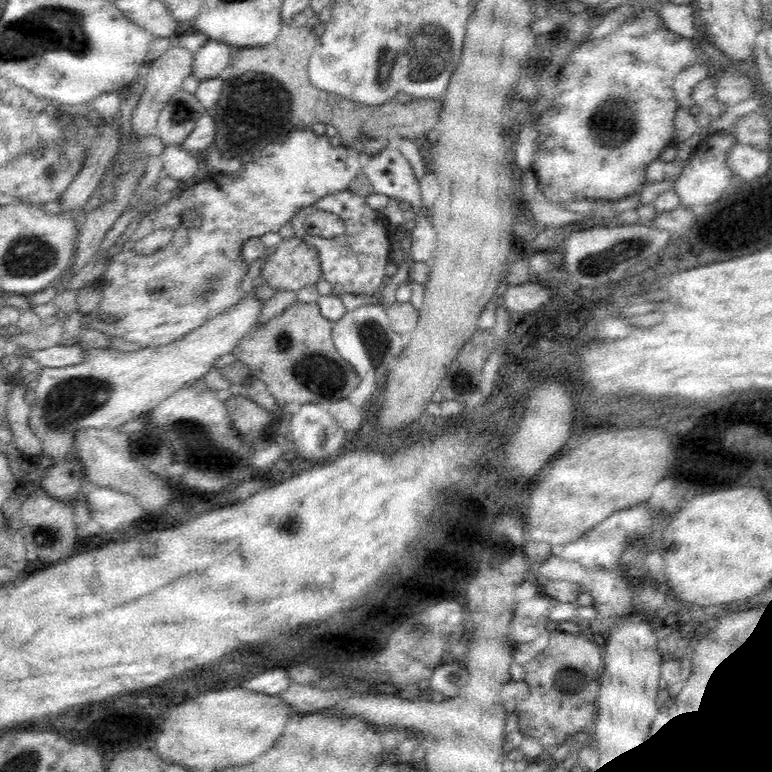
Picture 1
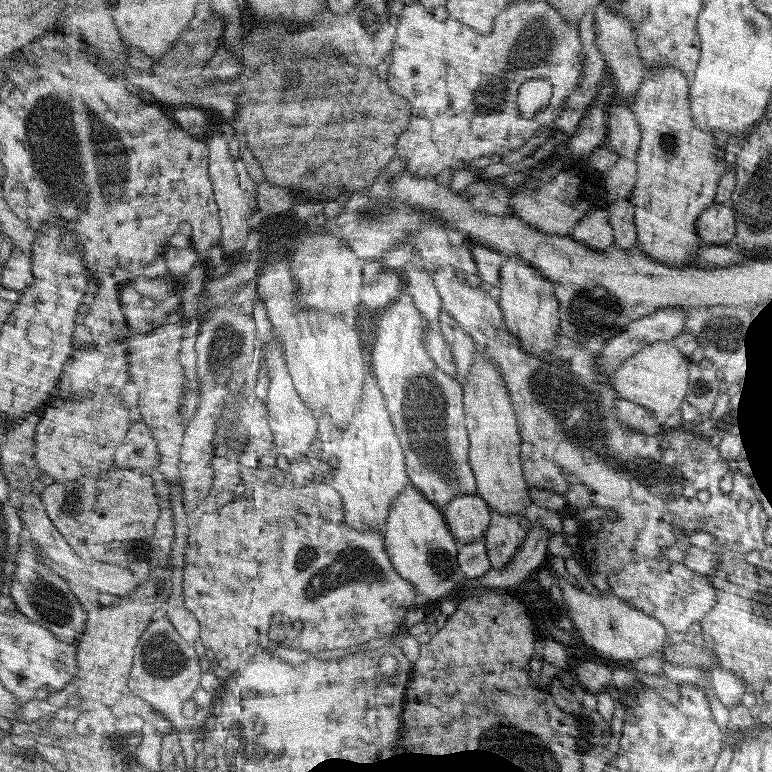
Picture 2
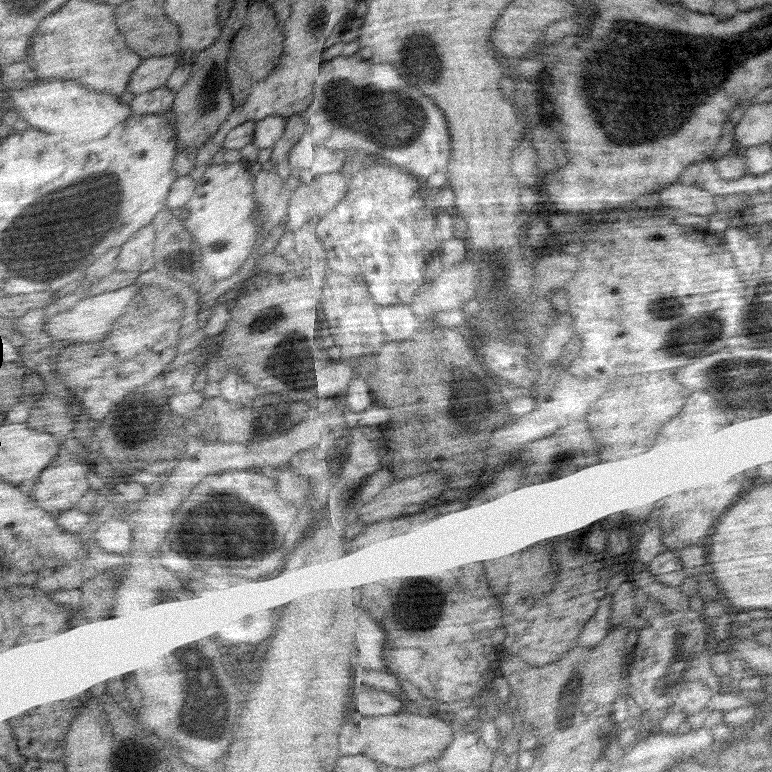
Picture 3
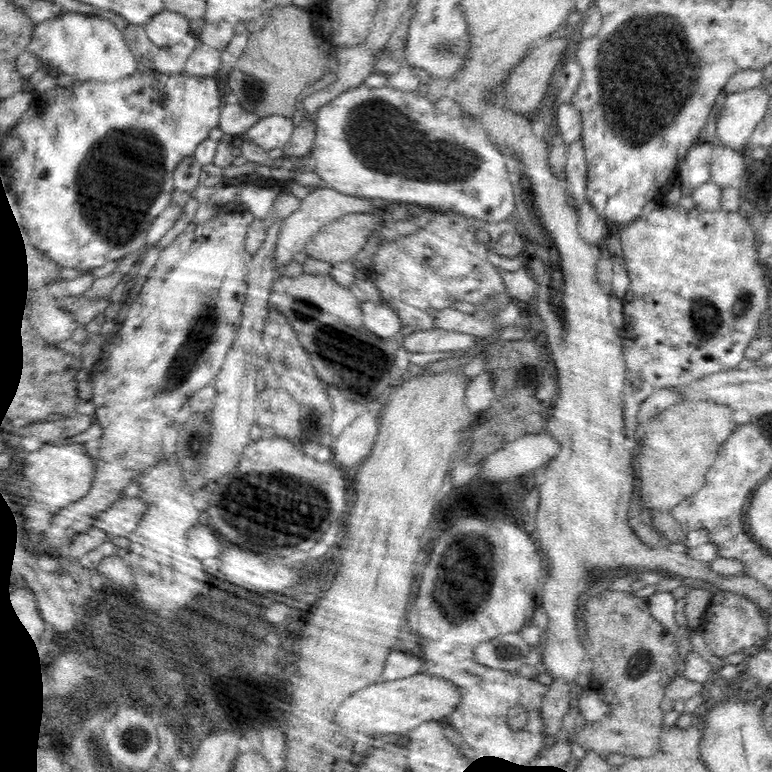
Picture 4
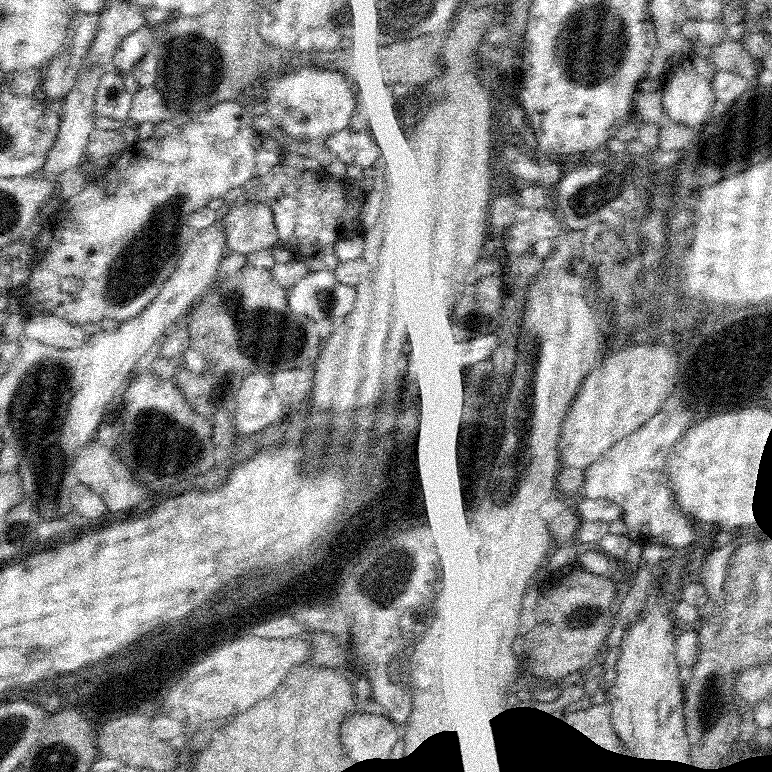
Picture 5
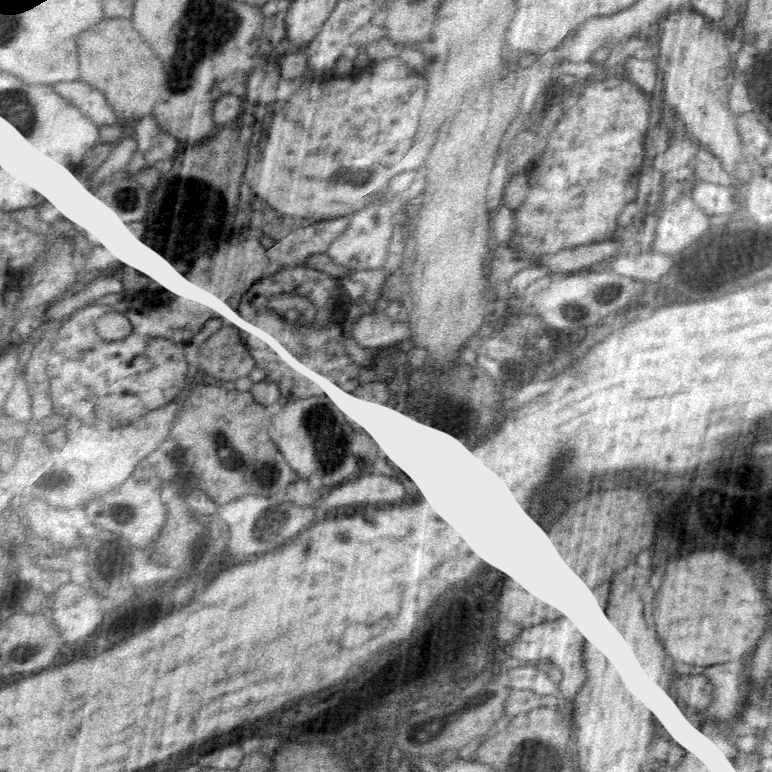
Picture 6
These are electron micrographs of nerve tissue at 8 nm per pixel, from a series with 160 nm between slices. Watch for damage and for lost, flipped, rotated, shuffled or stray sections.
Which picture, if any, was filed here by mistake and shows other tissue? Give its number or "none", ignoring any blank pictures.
2

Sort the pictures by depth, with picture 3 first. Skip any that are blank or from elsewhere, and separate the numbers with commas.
3, 4, 5, 1, 6

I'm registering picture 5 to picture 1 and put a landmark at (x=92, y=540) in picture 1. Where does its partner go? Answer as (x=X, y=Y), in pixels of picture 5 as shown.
(x=68, y=534)

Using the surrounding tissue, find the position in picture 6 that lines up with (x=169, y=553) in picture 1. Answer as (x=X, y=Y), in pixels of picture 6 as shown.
(x=129, y=655)

